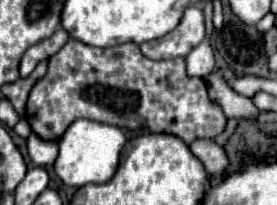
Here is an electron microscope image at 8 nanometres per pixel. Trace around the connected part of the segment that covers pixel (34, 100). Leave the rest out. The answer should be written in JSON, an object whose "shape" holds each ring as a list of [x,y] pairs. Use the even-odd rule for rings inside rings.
{"shape":[[[70,39],[56,55],[50,57],[48,73],[32,87],[26,103],[26,119],[38,137],[48,141],[58,141],[64,135],[64,131],[70,127],[70,123],[74,123],[80,117],[116,127],[126,127],[130,131],[136,131],[142,125],[148,127],[150,133],[176,135],[186,145],[190,145],[196,139],[214,139],[226,127],[226,115],[218,103],[210,101],[206,81],[202,77],[190,77],[186,73],[184,59],[152,61],[140,53],[136,43],[124,43],[124,45],[100,49],[86,45],[78,39]]]}

